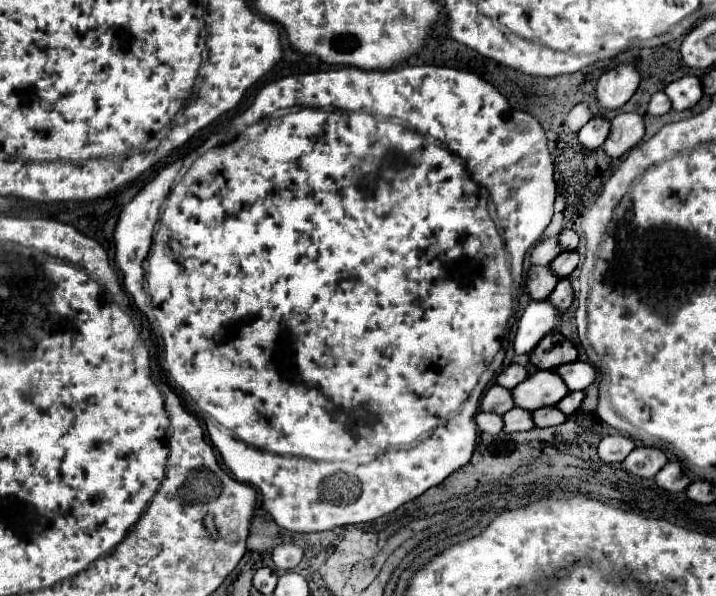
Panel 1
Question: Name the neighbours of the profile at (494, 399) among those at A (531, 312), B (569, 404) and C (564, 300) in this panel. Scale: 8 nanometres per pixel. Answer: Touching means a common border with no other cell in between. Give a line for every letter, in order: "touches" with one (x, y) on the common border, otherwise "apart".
A: apart
B: apart
C: apart

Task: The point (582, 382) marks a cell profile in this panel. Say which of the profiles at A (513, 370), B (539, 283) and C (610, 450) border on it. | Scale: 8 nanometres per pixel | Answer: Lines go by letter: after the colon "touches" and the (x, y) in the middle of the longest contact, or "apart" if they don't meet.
A: apart
B: apart
C: apart

